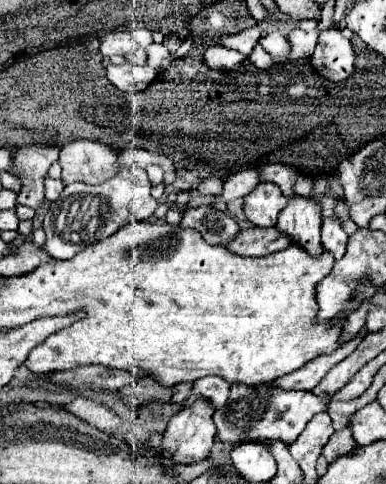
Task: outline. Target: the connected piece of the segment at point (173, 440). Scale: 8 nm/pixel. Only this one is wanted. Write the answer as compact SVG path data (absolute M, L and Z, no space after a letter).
M198 399L188 409L180 409L162 435L162 451L168 453L174 463L182 465L204 461L210 455L216 437L212 415L214 407L204 399Z

